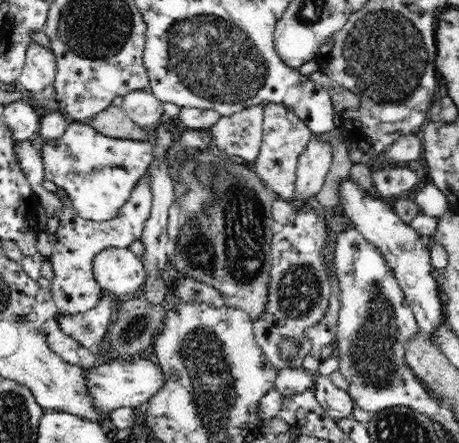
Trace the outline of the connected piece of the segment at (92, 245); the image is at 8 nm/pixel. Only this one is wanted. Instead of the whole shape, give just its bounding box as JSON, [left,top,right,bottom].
[46,172,152,315]

